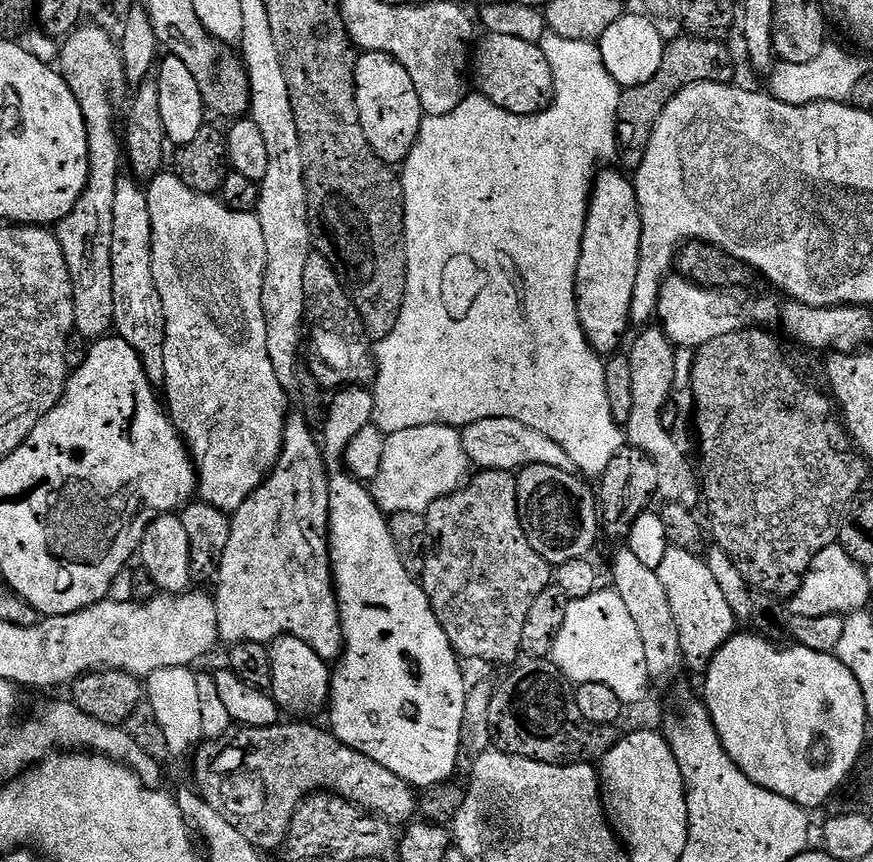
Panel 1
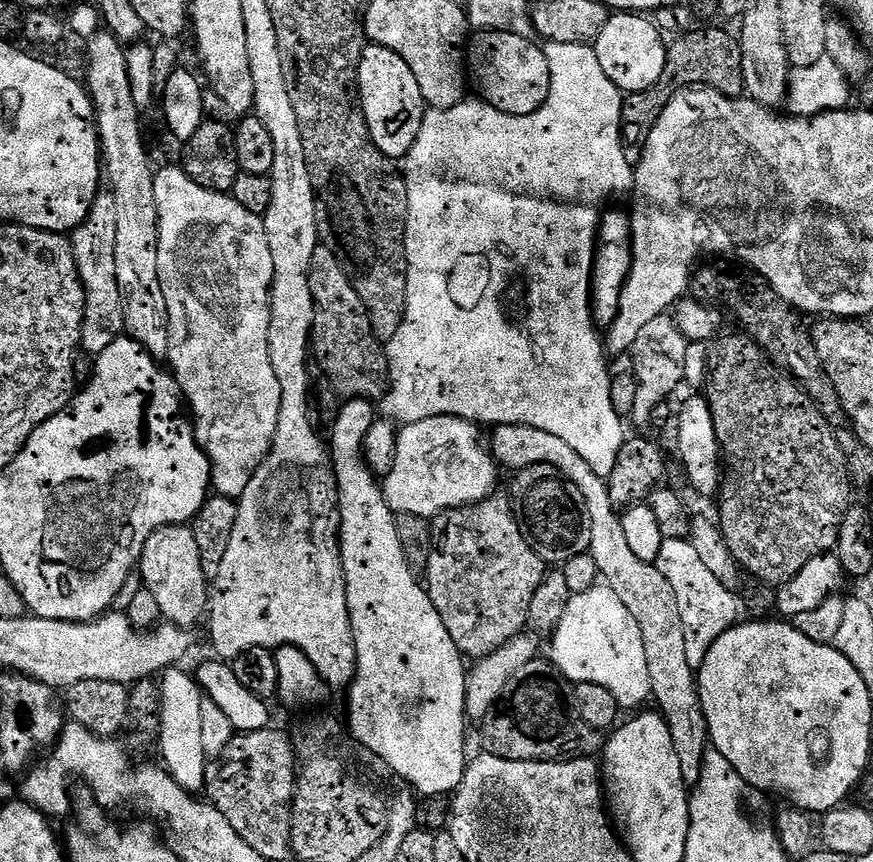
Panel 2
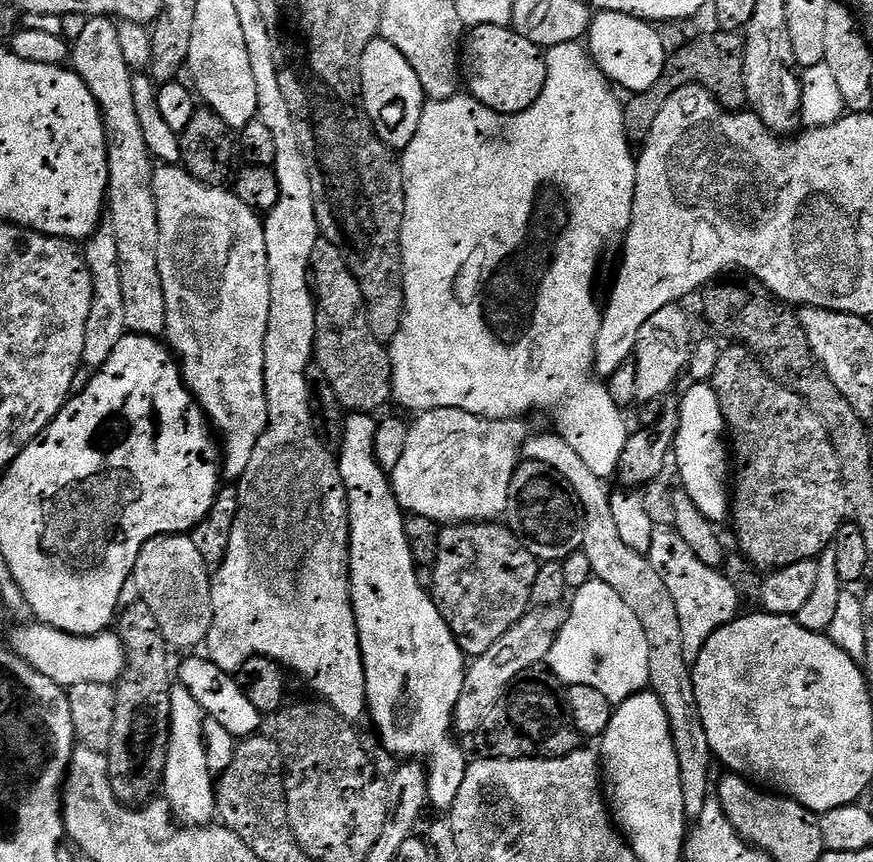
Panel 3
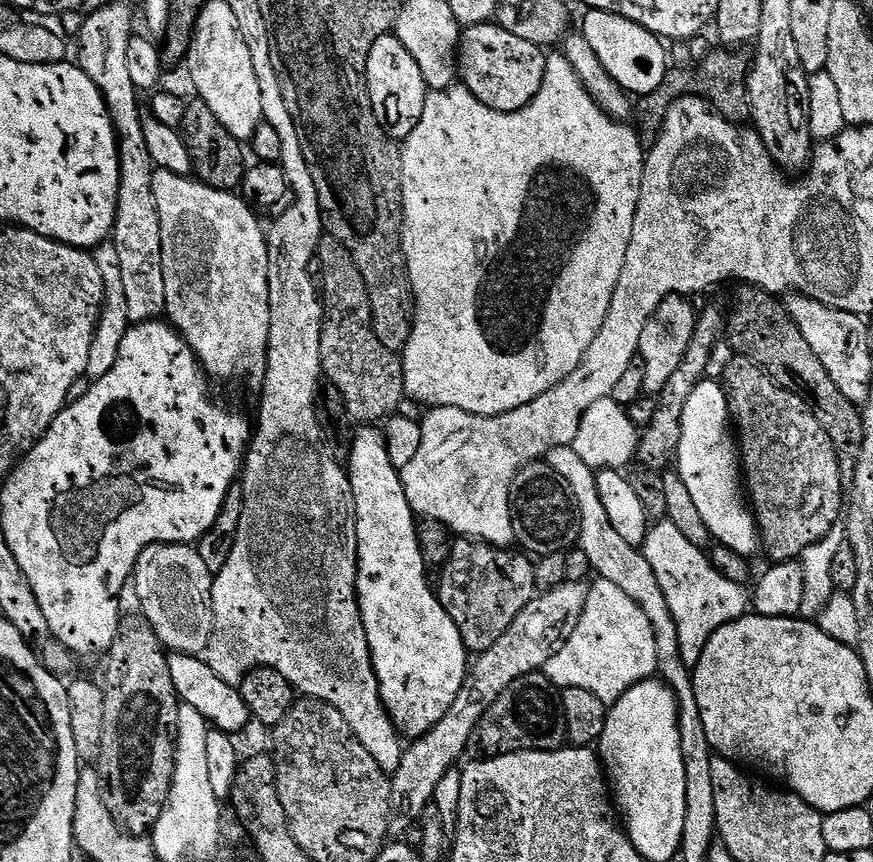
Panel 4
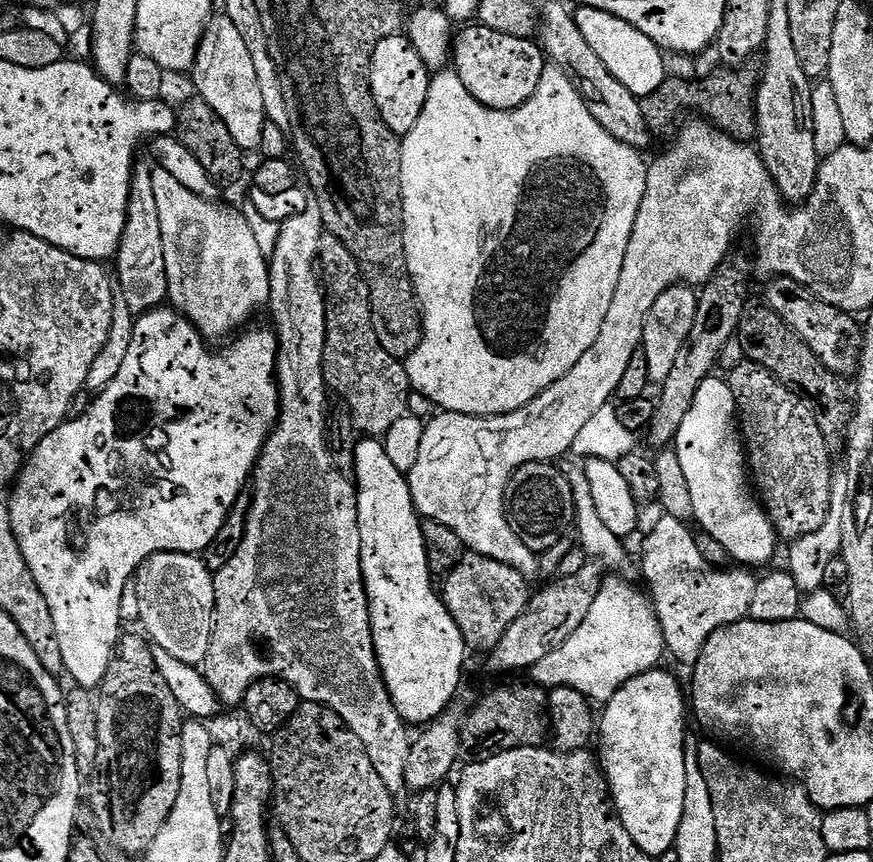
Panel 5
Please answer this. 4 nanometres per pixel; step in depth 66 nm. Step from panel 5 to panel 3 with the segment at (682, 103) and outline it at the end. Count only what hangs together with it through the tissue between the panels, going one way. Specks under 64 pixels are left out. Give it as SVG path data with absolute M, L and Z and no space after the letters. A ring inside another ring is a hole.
M712 30L709 36L700 36L697 40L690 41L685 48L678 49L673 56L671 53L665 59L664 69L658 82L654 82L654 86L650 86L650 90L642 90L629 95L628 104L626 100L623 105L624 128L628 132L629 141L647 140L666 98L670 98L670 94L674 94L674 90L691 84L696 84L712 93L723 108L743 109L748 102L746 74L744 73L744 36L739 32Z

